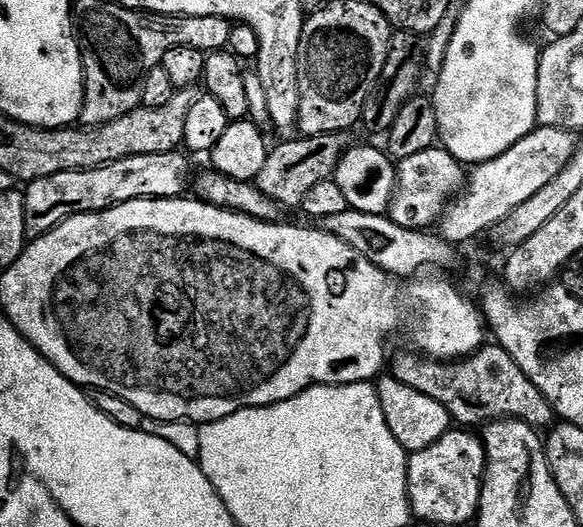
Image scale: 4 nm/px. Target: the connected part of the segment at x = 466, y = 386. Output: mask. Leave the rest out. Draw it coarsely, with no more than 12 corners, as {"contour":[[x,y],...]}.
{"contour":[[500,346],[391,364],[457,426],[518,420],[545,430],[549,400]]}

